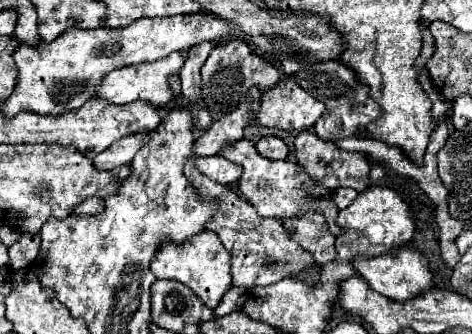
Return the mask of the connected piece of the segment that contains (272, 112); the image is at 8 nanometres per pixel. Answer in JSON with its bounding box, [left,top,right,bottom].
[255,77,323,131]

